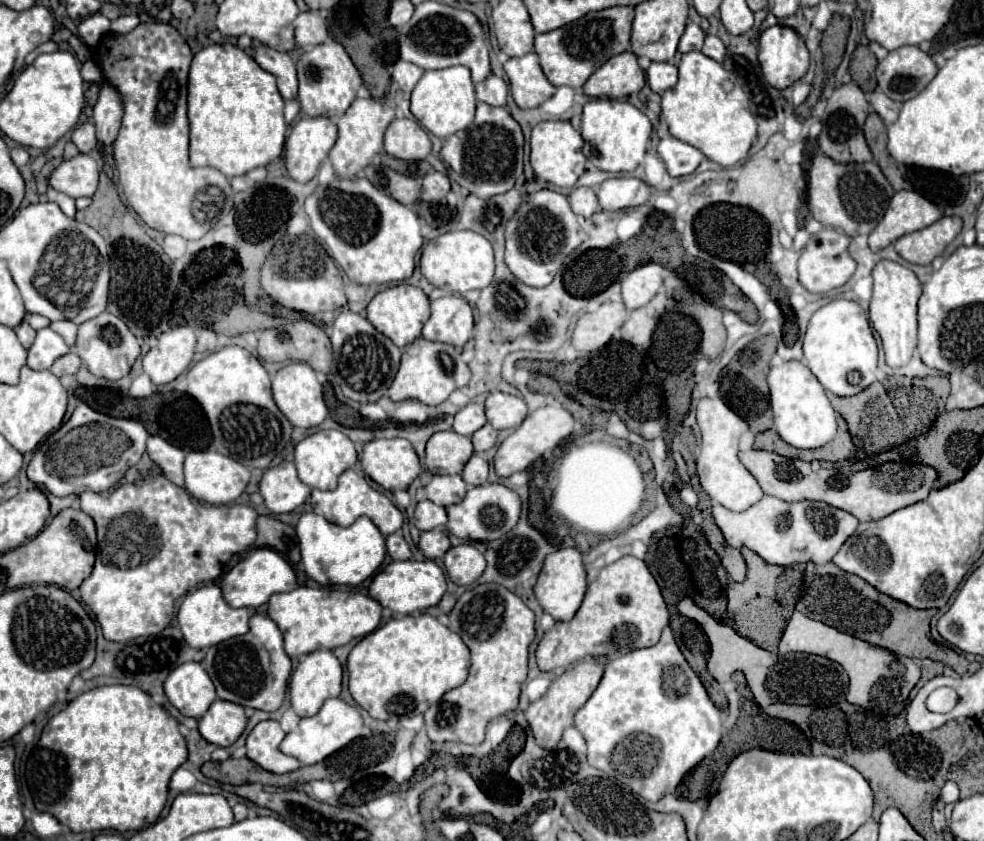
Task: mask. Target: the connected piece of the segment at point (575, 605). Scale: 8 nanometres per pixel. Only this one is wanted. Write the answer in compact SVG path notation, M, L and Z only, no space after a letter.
M563 548L545 558L545 566L535 584L535 598L541 608L555 620L571 620L579 610L587 590L587 572L583 566L581 552L577 548Z

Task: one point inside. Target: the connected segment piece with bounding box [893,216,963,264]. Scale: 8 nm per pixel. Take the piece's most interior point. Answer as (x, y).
(922, 247)

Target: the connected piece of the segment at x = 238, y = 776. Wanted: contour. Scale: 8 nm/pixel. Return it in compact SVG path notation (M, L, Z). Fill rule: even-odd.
M227 758L225 762L205 762L201 766L201 772L213 780L225 782L225 784L247 784L247 782L259 782L265 786L291 786L295 784L295 772L289 774L273 774L263 768L259 768L249 758Z

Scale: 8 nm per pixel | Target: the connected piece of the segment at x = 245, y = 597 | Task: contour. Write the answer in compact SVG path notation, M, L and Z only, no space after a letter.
M255 548L249 552L247 558L243 558L237 566L233 566L219 582L223 590L223 598L233 608L257 608L265 604L273 594L279 592L291 592L297 588L297 578L291 568L291 564L277 554L271 548Z

